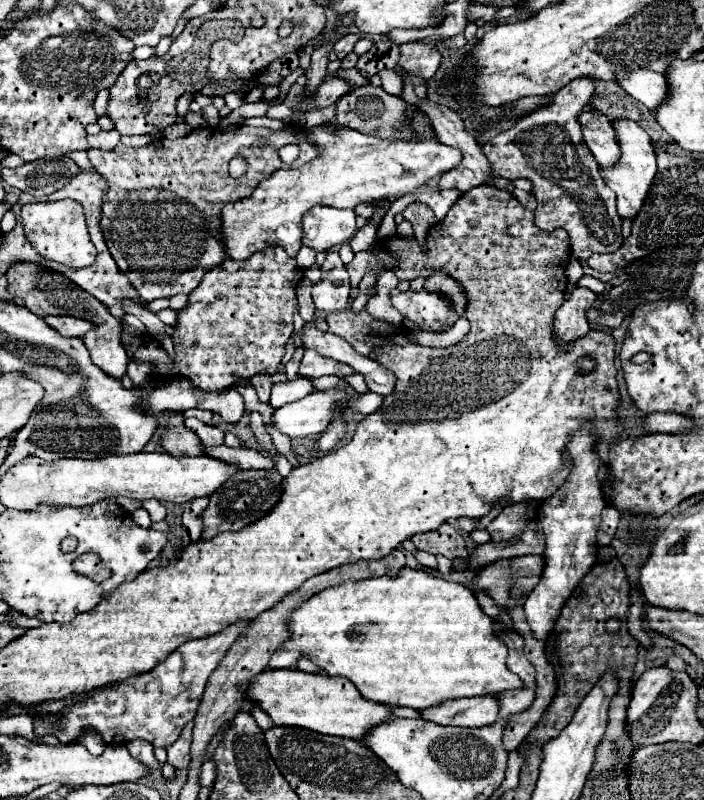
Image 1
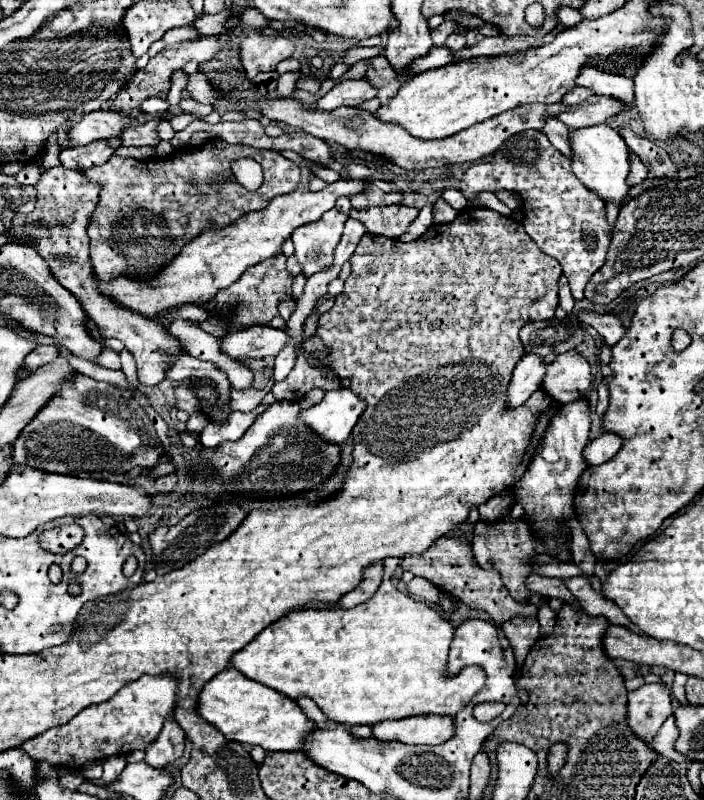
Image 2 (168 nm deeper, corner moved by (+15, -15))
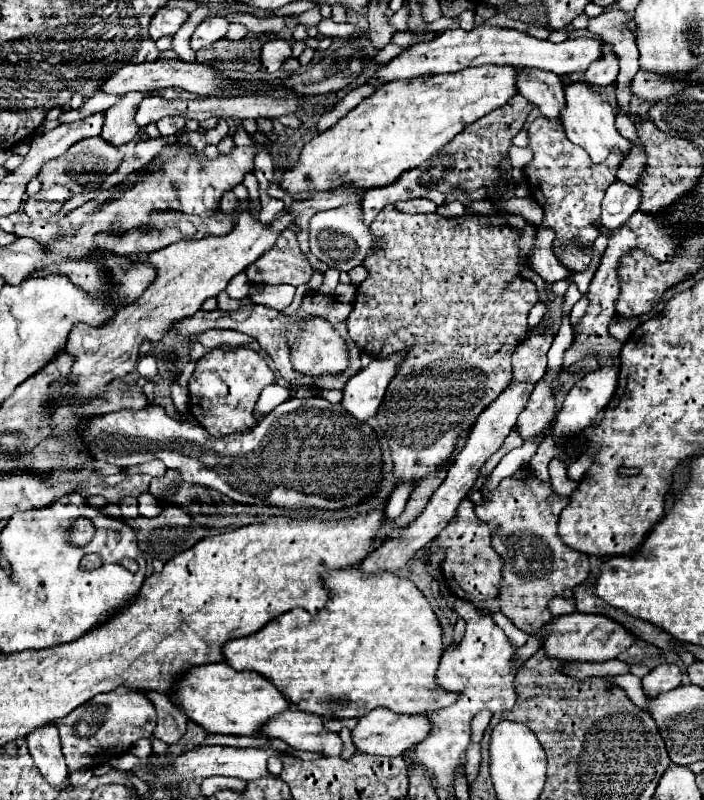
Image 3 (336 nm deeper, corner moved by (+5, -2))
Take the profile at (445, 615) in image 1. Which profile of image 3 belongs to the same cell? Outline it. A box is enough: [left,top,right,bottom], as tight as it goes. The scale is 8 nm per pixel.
[223,567,457,719]

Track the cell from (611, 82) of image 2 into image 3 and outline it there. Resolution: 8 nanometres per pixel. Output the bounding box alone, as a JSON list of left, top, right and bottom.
[377,25,601,83]

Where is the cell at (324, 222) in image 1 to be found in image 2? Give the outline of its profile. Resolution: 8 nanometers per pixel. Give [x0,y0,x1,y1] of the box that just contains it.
[291,208,347,278]

